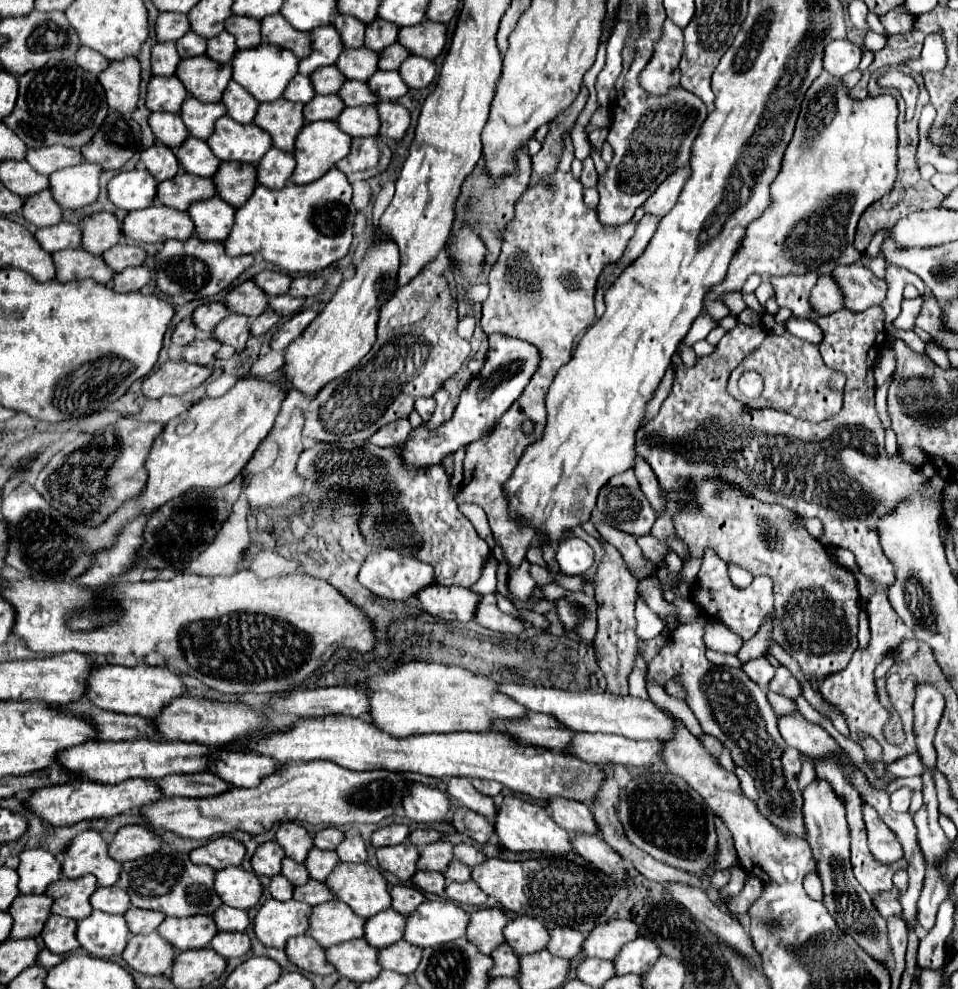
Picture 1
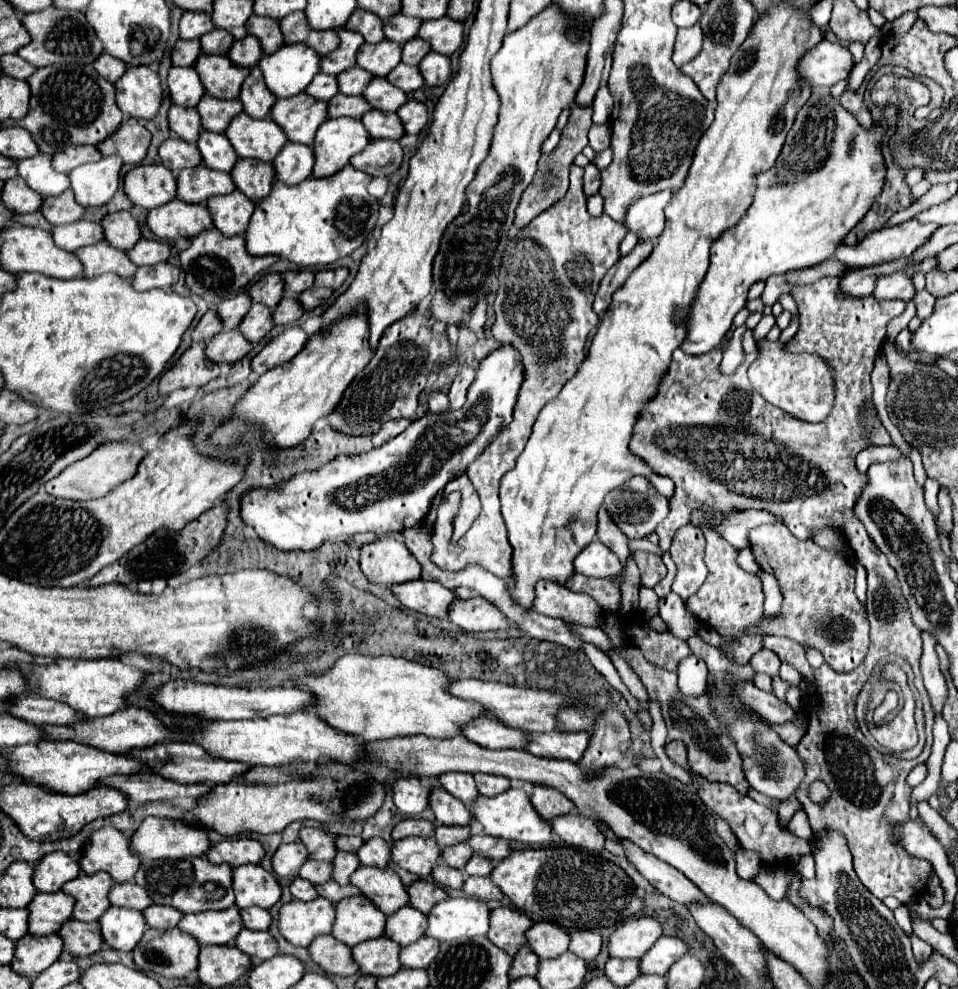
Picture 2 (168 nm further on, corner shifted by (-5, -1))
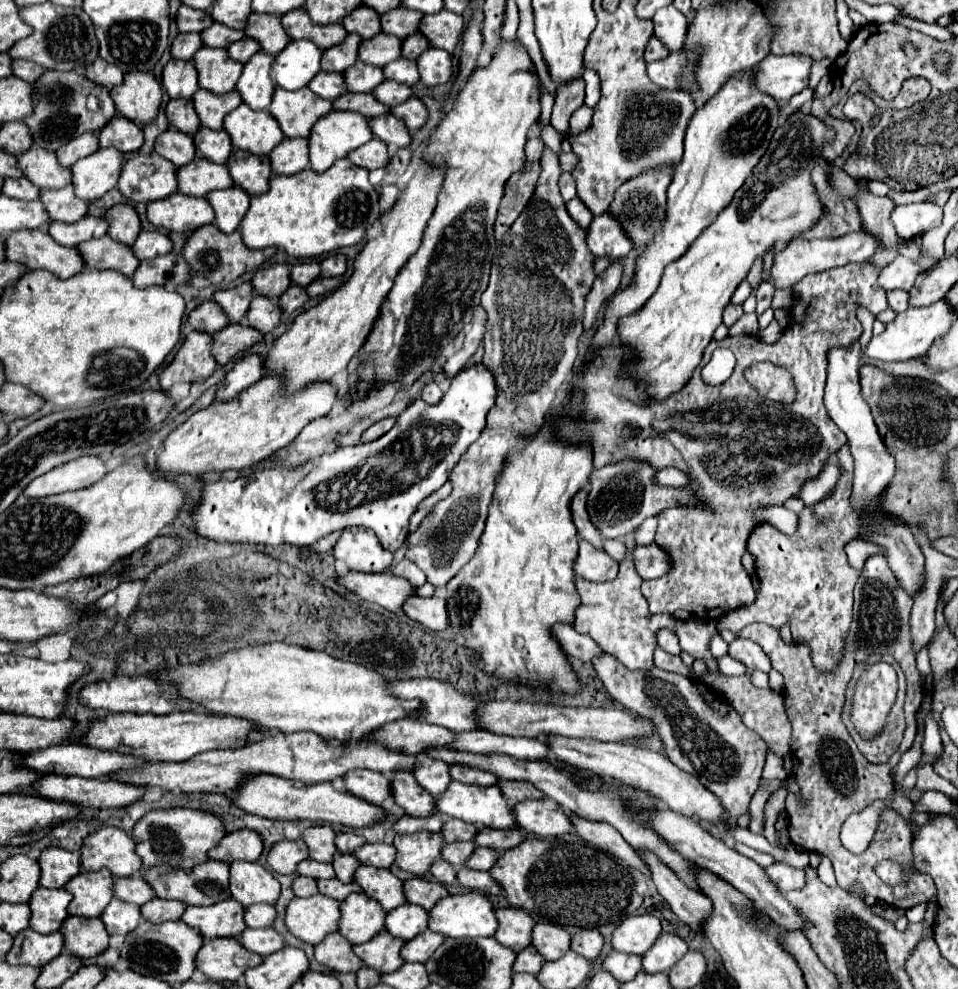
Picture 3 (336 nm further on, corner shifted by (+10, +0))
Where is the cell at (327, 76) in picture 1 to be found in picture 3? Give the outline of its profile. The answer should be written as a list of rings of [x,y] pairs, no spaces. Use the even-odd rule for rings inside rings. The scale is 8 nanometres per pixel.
[[[356,61],[352,67],[348,67],[342,73],[342,77],[344,77],[346,89],[350,93],[368,93],[368,91],[372,91],[372,87],[376,87],[378,83],[384,81],[380,67],[370,67],[360,61]]]

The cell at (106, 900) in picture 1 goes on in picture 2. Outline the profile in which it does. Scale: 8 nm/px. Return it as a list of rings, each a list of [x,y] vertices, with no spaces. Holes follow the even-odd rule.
[[[125,882],[125,884],[115,884],[109,892],[109,900],[113,906],[125,906],[133,910],[145,910],[151,906],[151,898],[147,896],[145,888],[139,888],[135,882]]]

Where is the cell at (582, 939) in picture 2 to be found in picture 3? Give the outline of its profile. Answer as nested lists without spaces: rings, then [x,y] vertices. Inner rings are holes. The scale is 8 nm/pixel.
[[[584,929],[572,935],[570,949],[586,959],[596,959],[602,949],[602,935],[596,929]]]

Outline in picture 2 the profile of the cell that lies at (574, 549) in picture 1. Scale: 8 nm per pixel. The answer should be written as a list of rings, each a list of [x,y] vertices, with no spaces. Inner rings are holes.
[[[593,540],[577,558],[575,572],[591,578],[615,578],[623,570],[619,558],[599,540]]]

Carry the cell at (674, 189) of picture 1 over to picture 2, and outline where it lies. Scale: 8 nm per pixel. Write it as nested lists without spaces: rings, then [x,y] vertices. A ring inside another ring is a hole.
[[[671,190],[655,192],[655,196],[643,196],[631,208],[625,216],[625,226],[639,236],[639,240],[655,240],[665,226],[663,208],[667,206],[671,198]]]

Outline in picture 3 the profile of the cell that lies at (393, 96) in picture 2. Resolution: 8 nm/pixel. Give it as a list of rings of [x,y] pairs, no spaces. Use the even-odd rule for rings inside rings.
[[[382,81],[380,87],[372,89],[372,95],[386,107],[394,107],[412,97],[412,89],[408,85],[400,85],[394,81]]]

